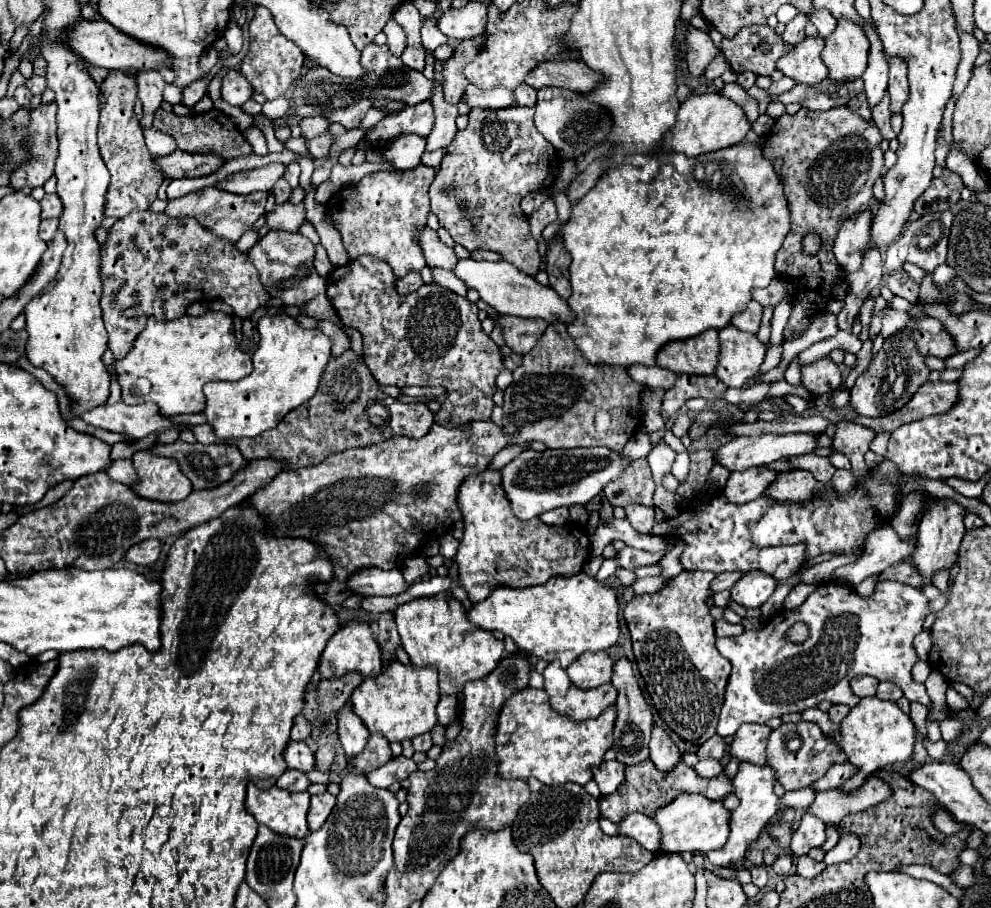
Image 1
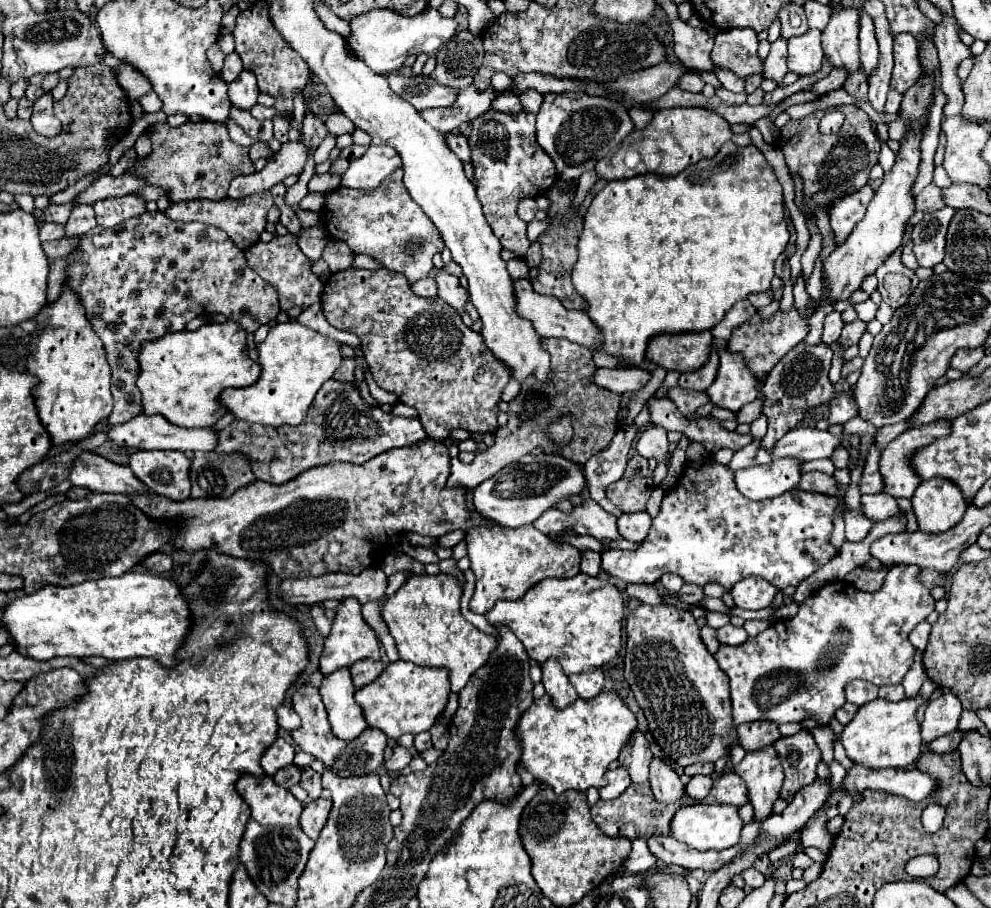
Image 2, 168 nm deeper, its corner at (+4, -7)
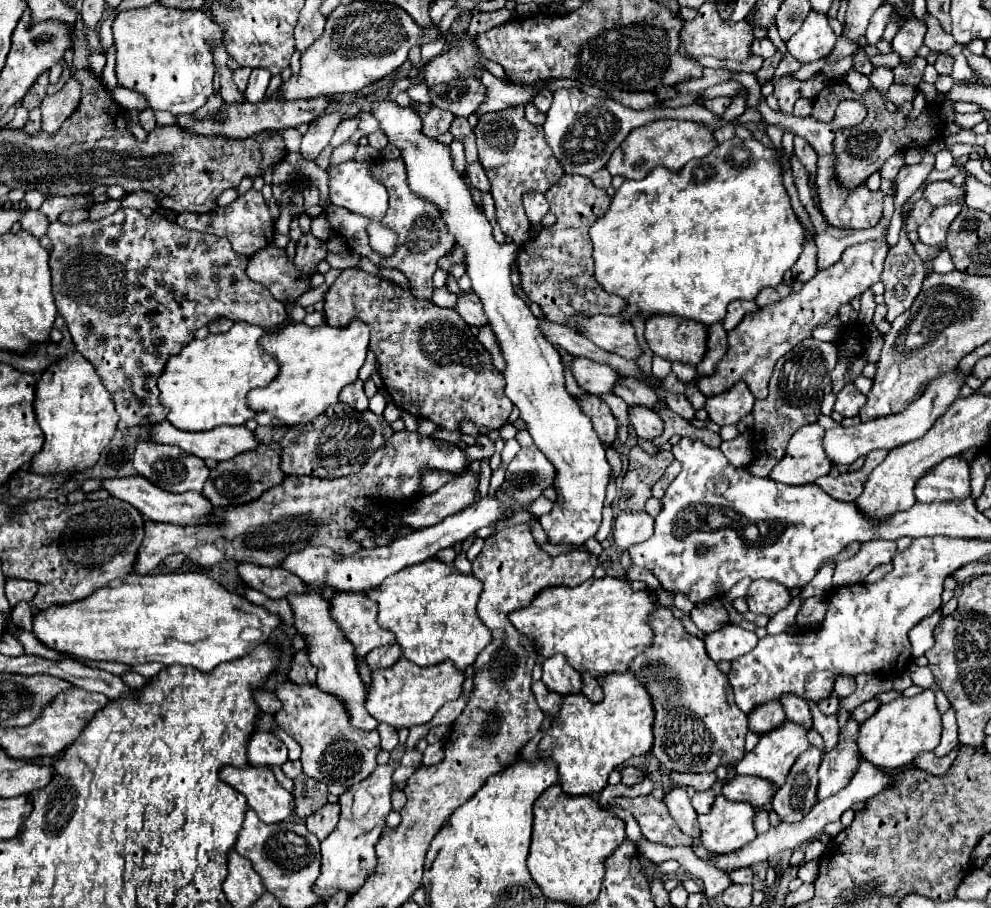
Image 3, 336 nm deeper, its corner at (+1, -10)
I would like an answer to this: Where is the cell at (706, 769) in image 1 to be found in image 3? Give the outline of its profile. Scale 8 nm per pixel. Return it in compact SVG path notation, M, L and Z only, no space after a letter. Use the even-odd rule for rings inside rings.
M707 790L707 792L695 792L695 796L691 798L693 808L697 810L697 814L707 814L707 812L711 810L713 800L715 800L713 790Z

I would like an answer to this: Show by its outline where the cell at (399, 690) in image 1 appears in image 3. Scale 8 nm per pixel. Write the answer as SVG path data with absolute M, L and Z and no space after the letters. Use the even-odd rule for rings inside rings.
M401 656L391 668L373 670L373 684L365 708L377 722L387 722L395 728L413 728L427 724L443 704L457 700L463 690L463 680L463 672L459 672L451 660L423 668Z

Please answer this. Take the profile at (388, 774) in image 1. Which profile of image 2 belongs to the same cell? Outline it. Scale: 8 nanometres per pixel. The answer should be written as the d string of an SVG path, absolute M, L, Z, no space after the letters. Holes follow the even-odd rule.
M396 745L394 747L394 755L384 763L384 769L386 769L388 775L394 775L398 771L404 771L410 765L410 761L412 761L412 755L404 747Z

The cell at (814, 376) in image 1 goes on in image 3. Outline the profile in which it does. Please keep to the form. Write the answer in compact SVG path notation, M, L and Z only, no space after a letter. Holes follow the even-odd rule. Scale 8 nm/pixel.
M807 338L787 352L777 364L769 380L769 396L765 400L755 400L753 406L753 462L749 472L753 476L769 476L769 472L785 456L785 446L789 438L805 424L817 422L821 416L823 390L829 384L829 376L837 364L839 350L833 342L819 342Z

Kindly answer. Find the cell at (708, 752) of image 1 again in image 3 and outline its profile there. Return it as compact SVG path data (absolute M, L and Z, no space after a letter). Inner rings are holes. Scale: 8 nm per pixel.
M671 772L669 774L671 782L681 786L681 788L693 788L693 790L709 790L715 782L717 782L717 776L715 774L679 774L679 772Z

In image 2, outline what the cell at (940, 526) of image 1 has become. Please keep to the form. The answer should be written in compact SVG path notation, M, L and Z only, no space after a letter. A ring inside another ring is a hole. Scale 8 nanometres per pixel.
M922 481L912 497L918 529L924 533L944 533L960 523L966 501L950 481Z

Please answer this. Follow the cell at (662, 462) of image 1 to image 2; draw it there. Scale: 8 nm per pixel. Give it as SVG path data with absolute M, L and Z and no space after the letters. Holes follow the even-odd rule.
M658 425L654 427L648 427L638 443L636 443L636 451L646 457L646 459L656 459L658 463L662 461L668 461L670 457L670 451L668 451L668 439L666 439L666 431L660 429Z

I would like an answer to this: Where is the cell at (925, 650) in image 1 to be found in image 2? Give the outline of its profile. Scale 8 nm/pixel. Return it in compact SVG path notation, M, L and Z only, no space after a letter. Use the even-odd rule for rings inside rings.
M920 623L916 625L916 629L910 633L910 643L918 649L924 651L926 643L928 643L928 635L930 635L930 625L928 623Z

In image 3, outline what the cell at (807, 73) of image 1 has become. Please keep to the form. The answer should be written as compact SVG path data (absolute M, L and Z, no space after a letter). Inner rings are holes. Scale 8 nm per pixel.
M811 10L803 26L789 38L787 50L801 64L809 64L829 56L835 42L837 42L837 36L829 26L827 14Z

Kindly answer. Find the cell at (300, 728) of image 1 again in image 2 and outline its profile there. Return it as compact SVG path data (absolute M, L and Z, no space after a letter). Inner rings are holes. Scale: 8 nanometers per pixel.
M282 705L282 707L278 709L278 723L280 723L280 727L286 729L286 731L300 729L300 717L296 715L294 709L290 709L290 707L286 707L286 705Z

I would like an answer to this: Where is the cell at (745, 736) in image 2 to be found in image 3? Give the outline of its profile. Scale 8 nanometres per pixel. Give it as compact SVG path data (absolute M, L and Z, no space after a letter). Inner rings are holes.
M771 700L765 704L759 704L759 708L753 708L749 712L749 730L757 734L765 734L773 728L777 728L785 720L785 710L779 700Z

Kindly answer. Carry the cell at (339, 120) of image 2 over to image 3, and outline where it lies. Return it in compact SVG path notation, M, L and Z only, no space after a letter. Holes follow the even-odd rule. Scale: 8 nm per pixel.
M361 112L357 114L357 118L359 118L359 130L363 130L365 134L371 134L379 128L379 122L373 118L371 112Z

